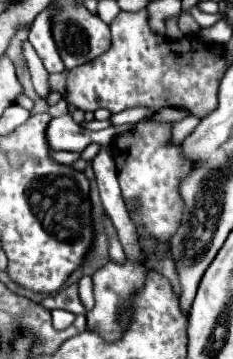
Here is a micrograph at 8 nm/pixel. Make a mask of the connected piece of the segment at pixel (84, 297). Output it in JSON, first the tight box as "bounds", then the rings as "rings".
{"bounds":[79,276,94,310],"rings":[[[85,276],[79,281],[79,297],[87,310],[94,307],[93,283],[90,276]]]}

